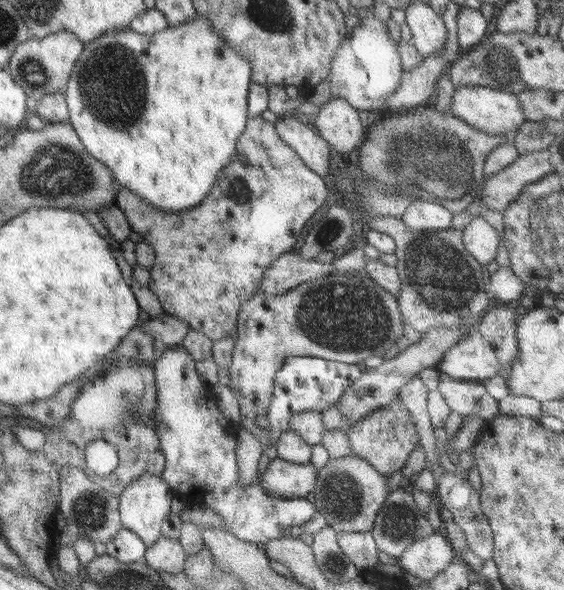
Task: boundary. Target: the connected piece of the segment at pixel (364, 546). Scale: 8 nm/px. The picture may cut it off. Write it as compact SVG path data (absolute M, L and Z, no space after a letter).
M371 531L364 533L337 533L337 543L350 562L361 572L374 569L381 562Z

